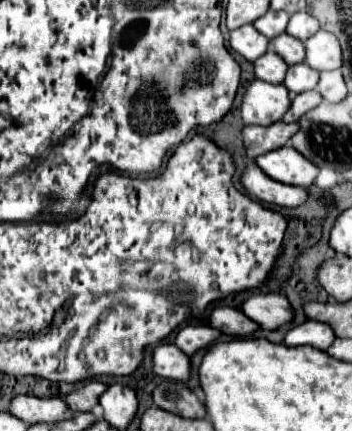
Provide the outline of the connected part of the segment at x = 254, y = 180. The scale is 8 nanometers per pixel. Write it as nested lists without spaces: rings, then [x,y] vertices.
[[[254,161],[246,165],[240,183],[258,201],[276,203],[280,207],[298,207],[308,197],[304,187],[292,187],[270,179],[268,175],[264,175],[264,171],[260,171],[260,167],[256,167]]]

